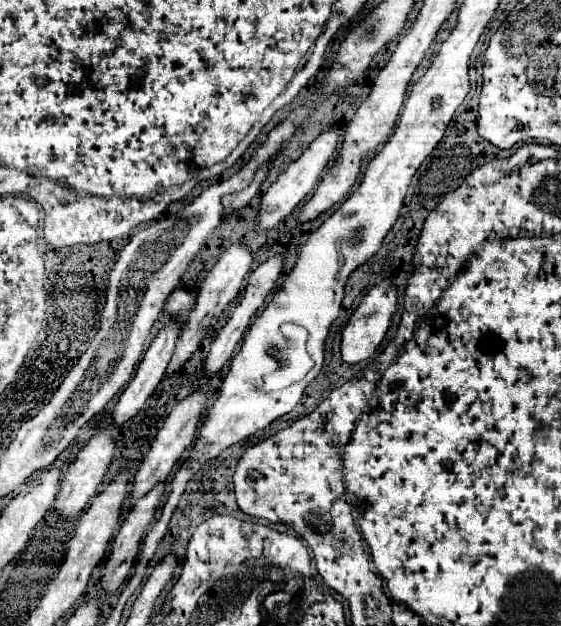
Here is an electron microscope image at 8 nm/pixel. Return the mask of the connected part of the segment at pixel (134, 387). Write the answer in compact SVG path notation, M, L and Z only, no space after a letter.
M172 322L170 326L160 330L158 336L154 338L154 342L146 350L146 354L136 370L136 376L132 378L128 388L120 394L116 406L110 414L114 428L122 428L128 420L132 420L142 410L144 402L152 396L152 392L156 390L156 386L160 384L160 380L166 372L168 360L172 358L178 332L180 332L180 324Z

